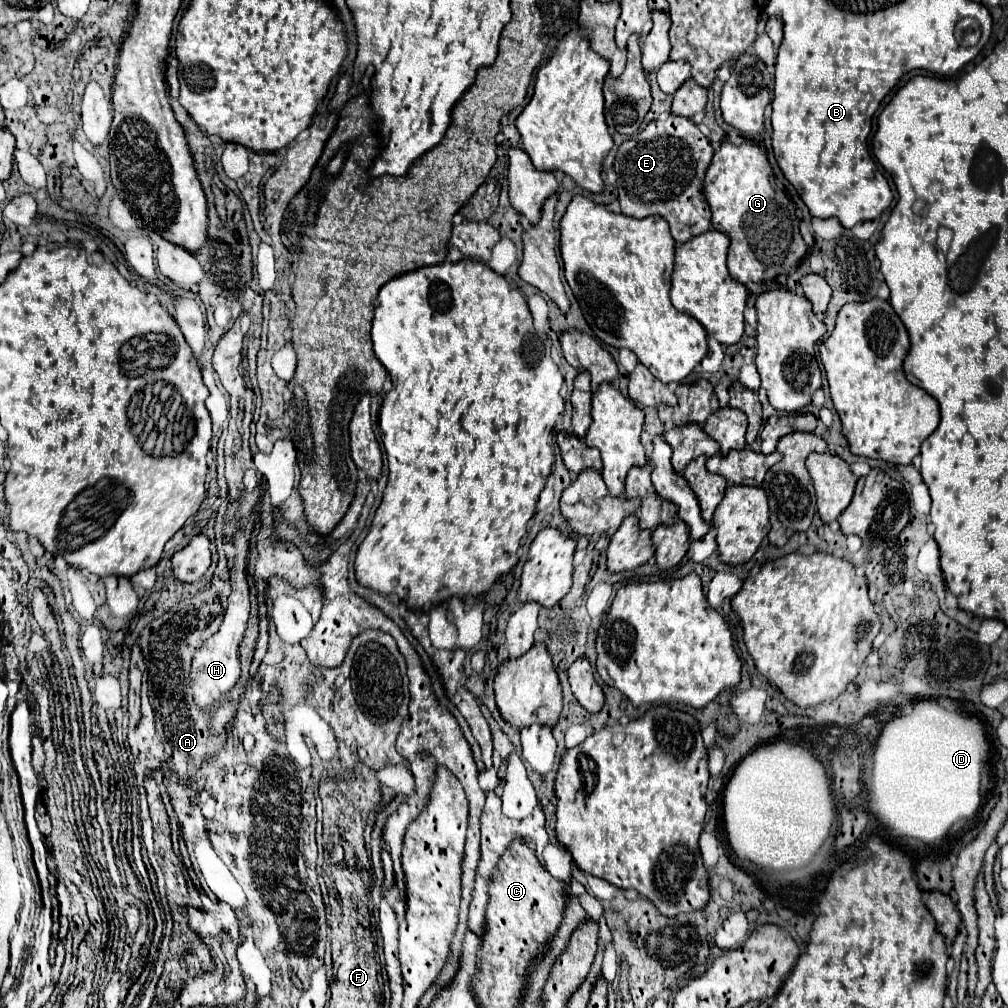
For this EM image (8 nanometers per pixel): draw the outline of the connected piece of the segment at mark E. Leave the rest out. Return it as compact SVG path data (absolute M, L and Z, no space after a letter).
M685 116L651 120L635 138L623 142L615 158L621 212L631 218L663 216L677 244L711 228L711 210L703 194L703 178L713 158L713 146L699 126Z

